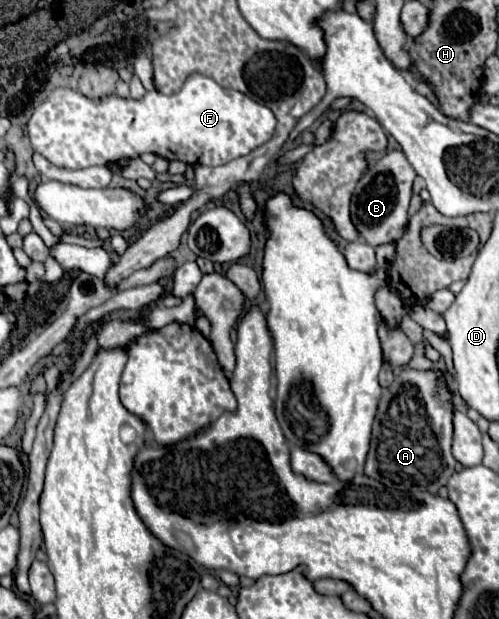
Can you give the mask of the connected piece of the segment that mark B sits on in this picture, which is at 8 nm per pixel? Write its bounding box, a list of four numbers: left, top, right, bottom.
[350,151,416,247]

